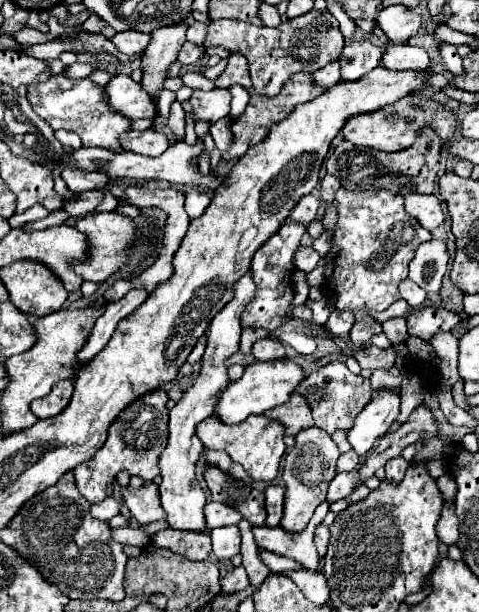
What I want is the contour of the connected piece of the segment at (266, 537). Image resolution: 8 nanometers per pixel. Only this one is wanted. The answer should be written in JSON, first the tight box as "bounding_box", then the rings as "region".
{"bounding_box":[254,502,330,568],"region":[[[322,502],[316,512],[314,518],[308,522],[308,526],[300,532],[300,534],[292,534],[282,530],[280,526],[276,528],[268,528],[268,526],[254,526],[254,538],[256,544],[264,550],[270,550],[274,554],[292,558],[296,562],[300,562],[304,568],[316,568],[318,566],[318,554],[314,550],[314,528],[324,520],[326,512],[330,508],[330,502]]]}

